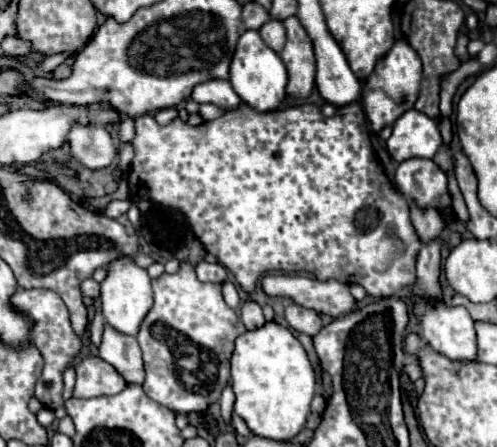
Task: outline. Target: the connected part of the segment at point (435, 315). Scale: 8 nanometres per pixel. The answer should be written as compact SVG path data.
M413 300L415 314L421 320L421 338L439 354L455 362L475 362L477 360L477 336L469 312L463 306L449 306L447 302L425 302Z

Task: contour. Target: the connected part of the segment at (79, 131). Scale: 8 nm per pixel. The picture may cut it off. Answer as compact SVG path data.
M73 122L69 130L69 146L71 146L71 156L91 170L109 166L117 154L113 138L105 130L105 126L95 122L85 126Z

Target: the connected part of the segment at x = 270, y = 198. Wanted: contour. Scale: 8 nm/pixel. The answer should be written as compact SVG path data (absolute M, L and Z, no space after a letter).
M357 102L349 104L331 118L325 118L315 104L303 104L303 106L295 106L295 108L287 108L287 110L269 112L269 114L259 114L259 112L251 110L247 104L241 104L237 110L225 112L223 116L219 116L211 122L203 122L199 126L191 126L191 124L183 122L181 118L175 118L167 126L159 126L151 114L145 114L145 116L135 118L135 128L137 128L137 134L131 140L131 144L135 148L135 156L131 160L131 170L129 170L129 178L127 178L131 198L141 198L141 194L145 194L151 202L181 212L187 218L193 234L205 246L205 250L213 252L219 258L219 262L235 274L237 282L241 284L241 288L245 292L251 292L255 282L259 280L259 276L269 270L307 272L311 276L321 274L321 280L339 280L343 284L359 284L373 298L393 296L401 288L411 286L415 282L415 252L419 250L421 242L417 240L413 226L409 222L407 200L395 192L395 188L389 184L387 176L383 174L383 170L377 162L361 104L357 104Z

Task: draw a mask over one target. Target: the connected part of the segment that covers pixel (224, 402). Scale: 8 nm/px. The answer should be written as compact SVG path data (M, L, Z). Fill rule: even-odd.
M227 386L223 390L223 396L221 396L219 404L221 404L221 418L223 418L223 422L227 426L231 426L231 414L233 414L233 390L231 390L231 386Z

